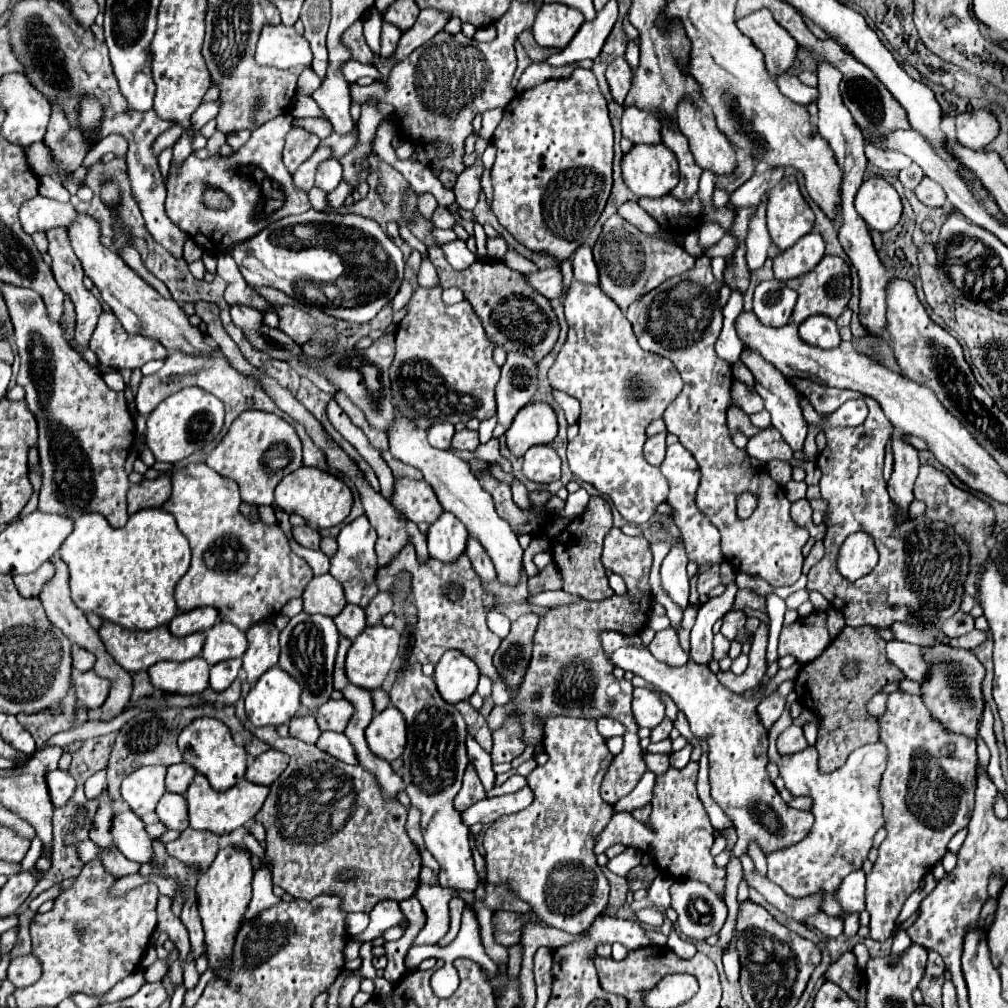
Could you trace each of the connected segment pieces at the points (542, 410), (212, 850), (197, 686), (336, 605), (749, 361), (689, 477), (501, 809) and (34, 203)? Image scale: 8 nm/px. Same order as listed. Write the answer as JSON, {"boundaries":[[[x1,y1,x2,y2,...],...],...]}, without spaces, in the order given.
{"boundaries":[[[532,402,518,410,510,430,506,430,506,444,514,456,524,456,528,448,550,444,556,438,558,422,550,404]],[[188,828,178,840,166,844,166,852,184,864,198,864,200,872,204,872,218,854,218,836]],[[202,656,184,662,164,660,150,666,148,674,156,690,166,694,200,694,209,687,210,665]],[[330,574,312,578,312,582,304,588,302,602,306,614,324,614,330,618,340,614,340,610,346,606,342,586]],[[744,346,742,354,740,354,740,360,746,364,746,368,752,372,754,376,754,382,756,382,756,392,762,396,764,404,766,404,766,410,772,414,772,424,774,428,782,434,784,442,792,448,792,450,802,450,804,446,804,438,806,438,806,432,808,432,808,424,806,420,802,418,802,410,800,410,800,398,796,394,796,390,788,384,788,380,782,376,780,370,776,370,770,362,766,362,758,350,752,350,748,346]],[[676,442,676,444,668,446,666,458,660,464,660,472,670,482,670,492,668,492,666,504,672,508,672,520,674,520,674,524,682,532,688,558,694,560,694,562,698,562,698,566,702,566,706,562,720,564,724,560,722,550,720,550,720,534,714,528,714,524,696,506,696,490,698,490,698,484,700,484,700,476,702,474,698,470,698,464,696,464,694,456,680,442]],[[524,786,522,790,518,790,514,794,504,794,504,796,496,796,496,798,484,798,484,800,476,802,474,806,466,808,460,816,462,816,462,822,466,826,472,826,476,822,492,824,500,816,524,810,526,806,530,806,532,800,534,800,532,790,528,786]],[[36,196,30,202,24,202,20,208,20,222,28,234,48,232,50,228,56,226,70,228,74,220,76,220,76,210,70,202,62,204,44,196]]]}

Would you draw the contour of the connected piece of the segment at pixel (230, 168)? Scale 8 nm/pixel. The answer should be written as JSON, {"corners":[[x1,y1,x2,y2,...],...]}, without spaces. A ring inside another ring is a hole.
{"corners":[[284,114,262,124,232,156,218,154,218,148,225,143,226,135,216,131,208,140,210,158,200,160,190,154,182,164,172,164,166,182,168,218,202,248,210,252,226,252,230,246,234,246,234,242,252,238,254,234,258,234,258,230,264,230,272,222,312,208,308,194,294,186,290,172,282,166,282,146,290,130,290,118,290,114],[206,188,224,190,230,196,232,206,224,210,208,208,202,198,202,192]]}

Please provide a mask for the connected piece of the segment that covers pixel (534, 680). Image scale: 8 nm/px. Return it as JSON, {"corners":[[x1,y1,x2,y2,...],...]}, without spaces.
{"corners":[[610,528,610,532,604,538,602,564,606,570,612,570,624,578,628,592,624,596,612,596,604,602,574,602,550,608,544,614,544,618,540,618,538,630,534,634,534,656,530,660,526,678,518,690,518,698,505,706,495,706,488,718,490,730,496,730,498,726,502,726,504,720,516,714,524,724,524,738,528,746,540,744,544,732,542,724,550,716,610,716,626,724,624,750,618,756,614,756,600,788,600,794,608,804,616,804,620,798,630,794,648,768,636,736,638,724,630,714,630,698,634,686,624,678,614,678,614,666,602,650,600,634,604,630,616,630,624,636,634,636,642,632,650,616,650,562,652,554,648,548,648,540,644,536,626,536,620,532,620,528]]}

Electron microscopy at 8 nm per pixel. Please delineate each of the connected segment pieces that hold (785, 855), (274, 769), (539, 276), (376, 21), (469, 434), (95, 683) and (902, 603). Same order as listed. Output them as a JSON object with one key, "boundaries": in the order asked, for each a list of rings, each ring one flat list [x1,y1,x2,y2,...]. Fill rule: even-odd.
{"boundaries":[[[792,691,786,697,786,708,782,713,782,716,768,731,768,757,772,762,778,764,780,768,780,776,784,778,786,782,786,790,792,794,792,796,810,796,812,798,812,808,810,812,814,814,814,826,812,830,808,832,808,836,804,840,800,840,798,844,790,846,790,848,782,848,778,852,772,852,766,856,766,862,768,862,768,878,772,882,776,882,788,896,792,898,806,898,806,896,814,896,814,894,822,894,822,902,820,902,820,910,828,916,836,916,836,918,842,918,844,922,844,934,846,936,854,936,860,928,858,924,858,914,848,914,842,910,840,902,836,900,836,890,840,888,842,880,854,872,854,870,860,870,864,860,868,858,868,852,872,848,872,840,874,840,874,834,884,828,884,814,882,814,882,800,880,800,880,780,882,780,882,774,884,774,884,768,886,768,886,762,888,762,888,748,882,744,882,742,874,742,874,744,866,744,858,750,854,750,846,764,830,774,822,774,816,766,816,750,814,748,808,748,808,750,802,750,798,754,792,754,790,758,778,758,776,754,776,740,782,731,788,728,793,720,790,716,790,706,798,700,796,692]],[[268,750,254,758,254,762,246,770,246,780,254,784,270,786,288,766,288,754,280,750]],[[548,268,548,270,538,270,532,274,524,274,526,284,532,286,538,294,544,298,550,298,550,306,556,312,558,322,564,322,564,312,562,312,562,274,560,270]],[[374,8,369,10,363,20,363,32,367,44,373,53,380,53,380,37,383,24,383,18,380,13]],[[468,428,462,432,456,432,450,444,450,448,454,450,476,450,476,446,478,446,478,432]],[[90,670,90,672,74,674,74,688,76,688,78,702,82,706,100,708,108,698,110,682,106,678,100,678,94,670]],[[862,398,868,406,868,418,854,428,826,428,826,448,818,454,816,466,822,472,820,496,826,500,826,554,808,572,806,590,818,590,832,608,840,610,848,626,876,626,890,628,892,622,908,622,912,618,922,622,944,622,952,618,962,604,966,576,970,572,970,550,964,540,942,520,930,520,926,514,912,518,898,514,888,496,886,480,882,478,884,446,890,442,892,426,882,414,878,402],[852,532,868,532,880,552,876,568,856,580,848,582,836,570,838,548]]]}

